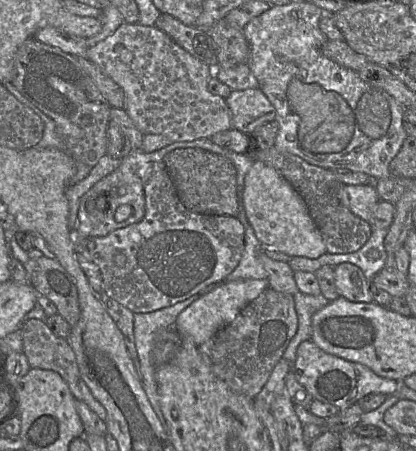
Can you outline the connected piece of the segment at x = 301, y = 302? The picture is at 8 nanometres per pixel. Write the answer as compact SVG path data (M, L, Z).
M298 291L293 297L298 318L298 329L283 354L283 359L288 361L290 365L293 365L296 360L298 346L302 342L310 340L312 337L313 315L329 303L329 300L327 300L322 294L312 296Z

